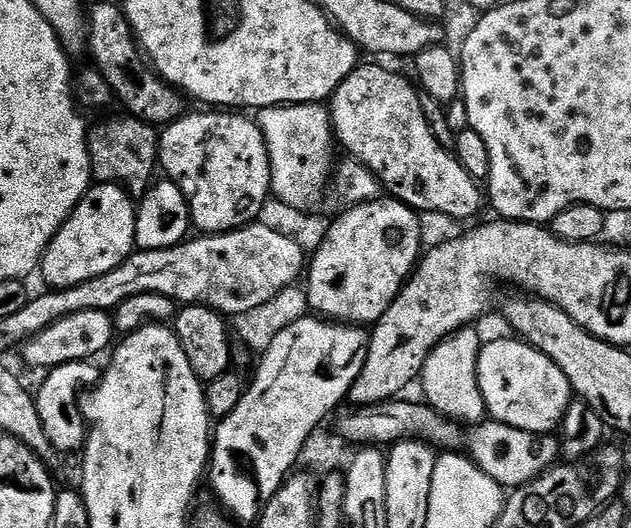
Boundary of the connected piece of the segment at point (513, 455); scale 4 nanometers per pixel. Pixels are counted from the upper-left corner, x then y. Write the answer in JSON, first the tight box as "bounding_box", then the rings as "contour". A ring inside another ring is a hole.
{"bounding_box":[467,421,560,489],"contour":[[[481,421],[471,431],[473,433],[468,441],[467,454],[482,469],[482,473],[486,473],[486,477],[505,489],[525,487],[549,470],[560,455],[559,438],[552,433],[535,435],[495,421]]]}

